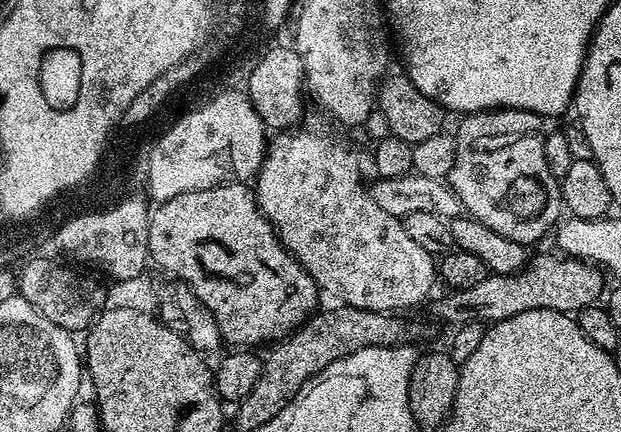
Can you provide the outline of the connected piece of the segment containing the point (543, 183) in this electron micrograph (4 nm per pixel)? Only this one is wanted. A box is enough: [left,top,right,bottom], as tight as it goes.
[447,110,563,244]

